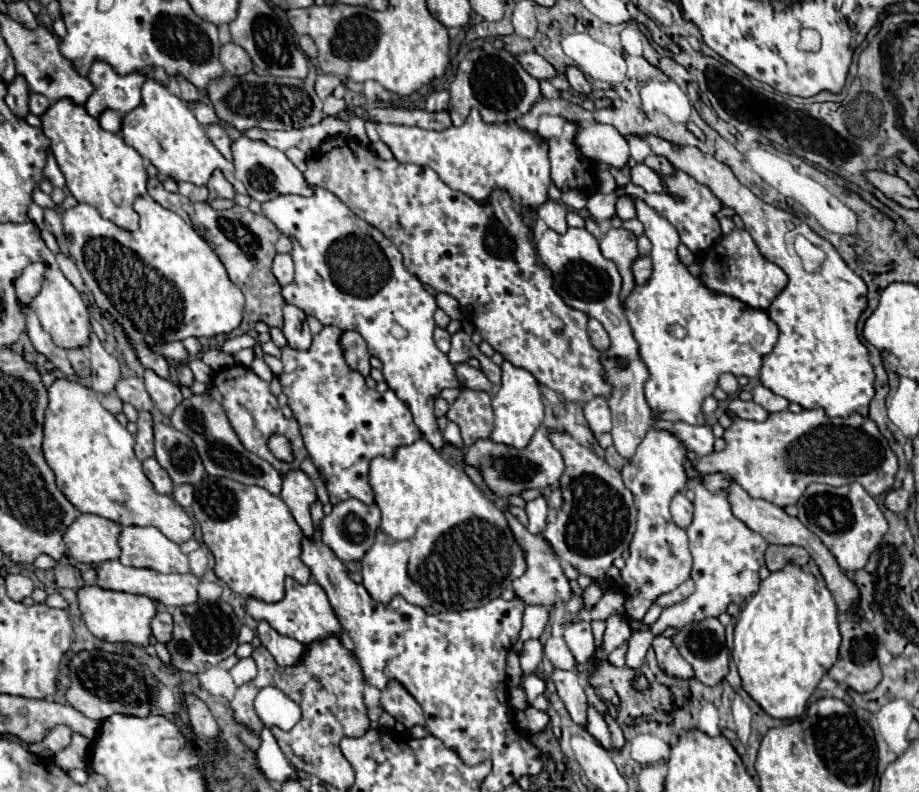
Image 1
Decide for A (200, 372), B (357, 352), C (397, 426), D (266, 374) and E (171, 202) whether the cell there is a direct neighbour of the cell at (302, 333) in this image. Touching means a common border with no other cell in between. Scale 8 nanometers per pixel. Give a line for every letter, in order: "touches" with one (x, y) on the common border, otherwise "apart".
A: apart
B: apart
C: touches (302, 350)
D: apart
E: touches (282, 315)

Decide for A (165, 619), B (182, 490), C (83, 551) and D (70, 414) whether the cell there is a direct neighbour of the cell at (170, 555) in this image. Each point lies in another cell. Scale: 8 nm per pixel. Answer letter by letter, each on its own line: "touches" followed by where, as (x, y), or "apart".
A: apart
B: apart
C: touches (118, 543)
D: touches (157, 529)

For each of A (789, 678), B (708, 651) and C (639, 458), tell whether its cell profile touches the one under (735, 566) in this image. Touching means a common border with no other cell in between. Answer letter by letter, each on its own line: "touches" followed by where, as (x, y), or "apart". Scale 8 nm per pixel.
A: touches (753, 594)
B: touches (698, 621)
C: touches (690, 552)

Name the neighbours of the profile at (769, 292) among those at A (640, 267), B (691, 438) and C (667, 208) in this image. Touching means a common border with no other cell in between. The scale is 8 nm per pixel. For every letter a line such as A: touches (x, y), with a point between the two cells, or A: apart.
A: apart
B: apart
C: touches (710, 245)

